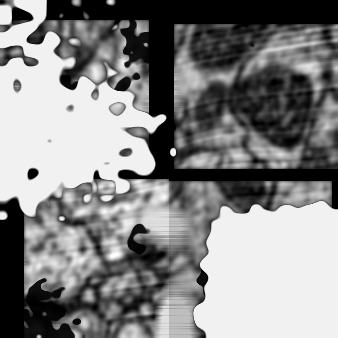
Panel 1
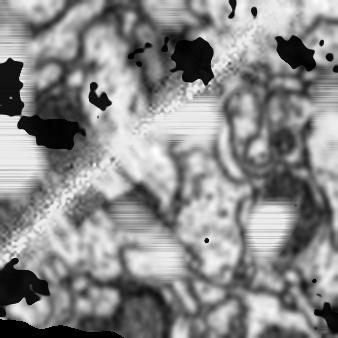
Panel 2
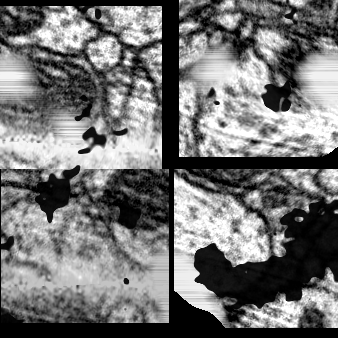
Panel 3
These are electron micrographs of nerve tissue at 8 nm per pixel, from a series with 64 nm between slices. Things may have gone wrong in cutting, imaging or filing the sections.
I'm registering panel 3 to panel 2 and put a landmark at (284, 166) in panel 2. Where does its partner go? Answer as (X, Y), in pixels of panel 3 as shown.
(257, 179)

